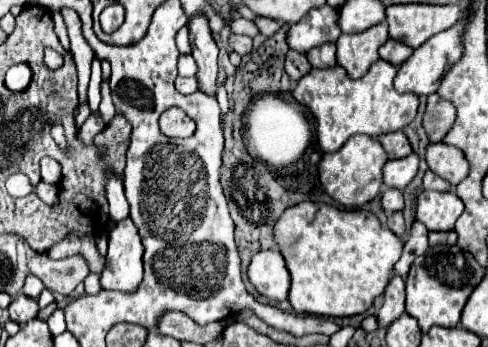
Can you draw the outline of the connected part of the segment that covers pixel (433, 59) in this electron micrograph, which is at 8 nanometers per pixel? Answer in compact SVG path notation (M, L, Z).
M466 16L454 24L450 30L446 32L440 32L436 36L432 36L430 40L426 40L420 48L414 50L414 54L398 68L398 74L394 78L394 88L398 92L412 92L412 94L418 94L418 96L428 96L428 94L434 94L440 86L440 80L444 76L444 72L462 56L462 42L460 42L460 34L464 30L464 22L466 22Z

